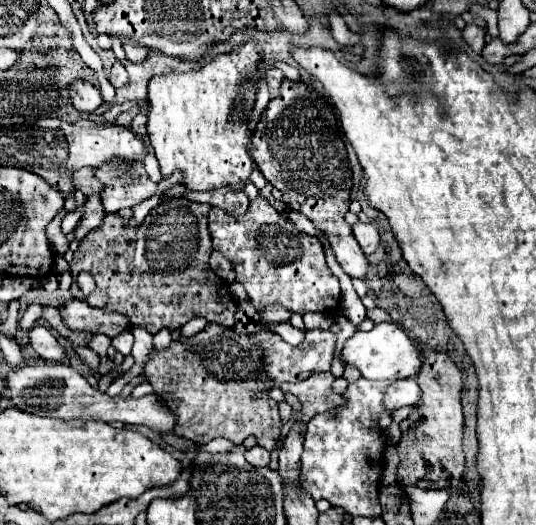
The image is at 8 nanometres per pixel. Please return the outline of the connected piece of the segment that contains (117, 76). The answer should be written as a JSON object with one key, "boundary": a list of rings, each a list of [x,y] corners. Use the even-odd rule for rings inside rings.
{"boundary":[[[116,61],[111,67],[111,77],[109,77],[113,87],[121,87],[127,83],[127,71],[120,61]]]}

